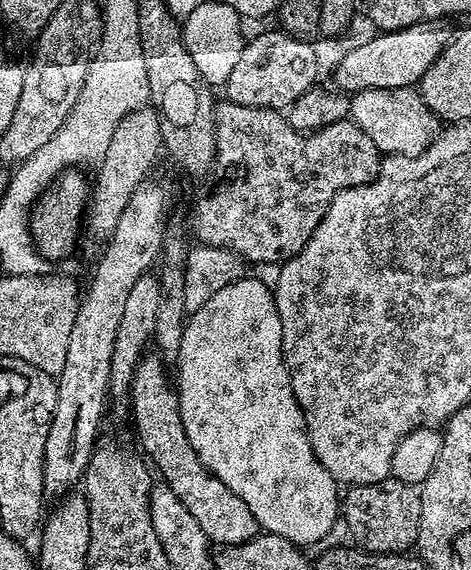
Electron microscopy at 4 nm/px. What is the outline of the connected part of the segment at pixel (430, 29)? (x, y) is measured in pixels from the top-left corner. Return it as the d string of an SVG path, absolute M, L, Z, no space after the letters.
M435 20L418 22L409 28L376 33L375 38L369 40L369 44L351 46L335 70L334 85L343 92L414 87L421 80L421 76L425 76L429 64L433 64L433 60L441 56L441 52L452 40L452 31L449 32L439 25L443 24Z

